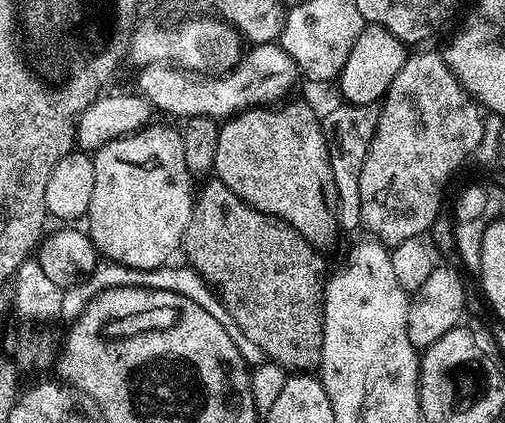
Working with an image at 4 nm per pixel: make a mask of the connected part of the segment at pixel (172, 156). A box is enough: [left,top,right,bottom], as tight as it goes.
[86,124,194,270]

